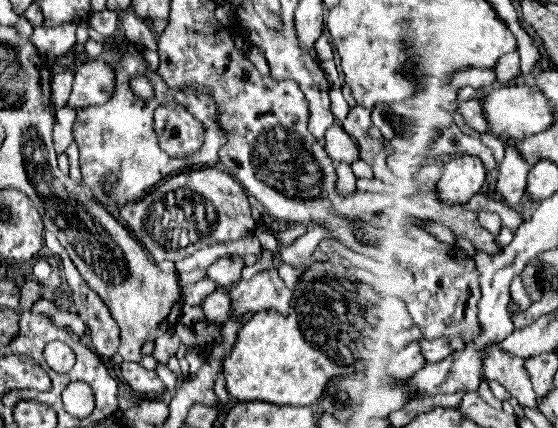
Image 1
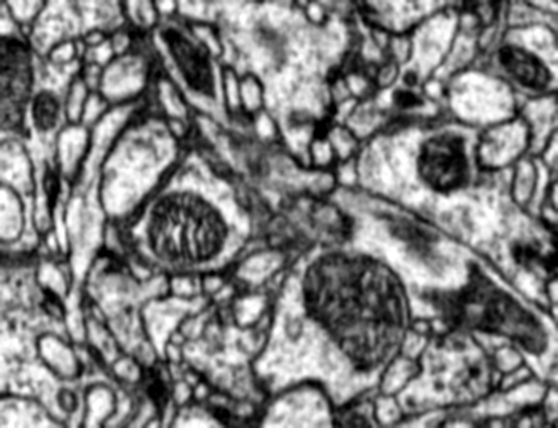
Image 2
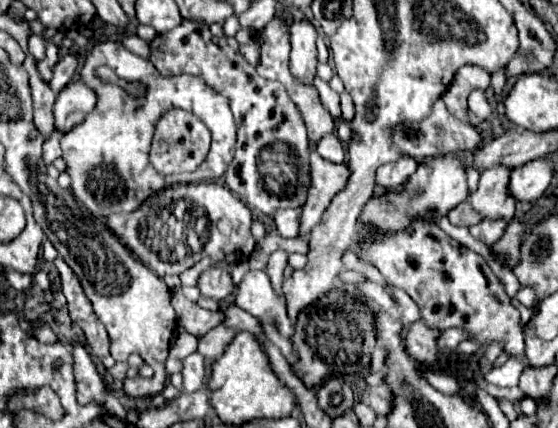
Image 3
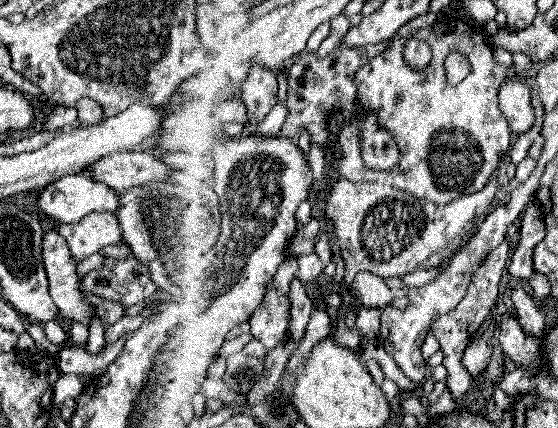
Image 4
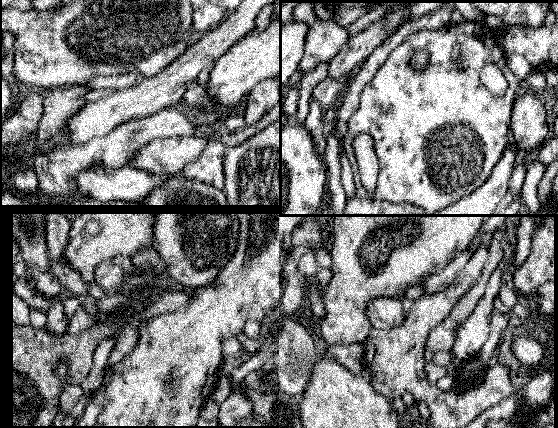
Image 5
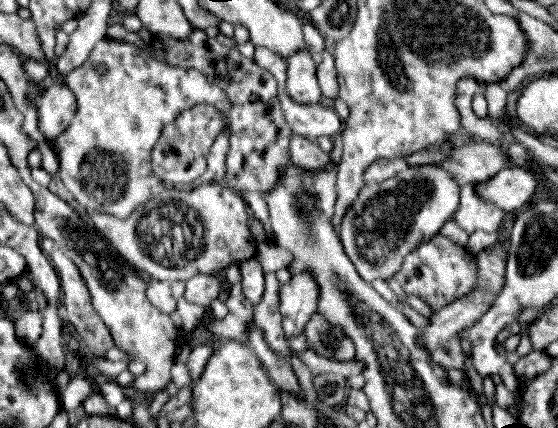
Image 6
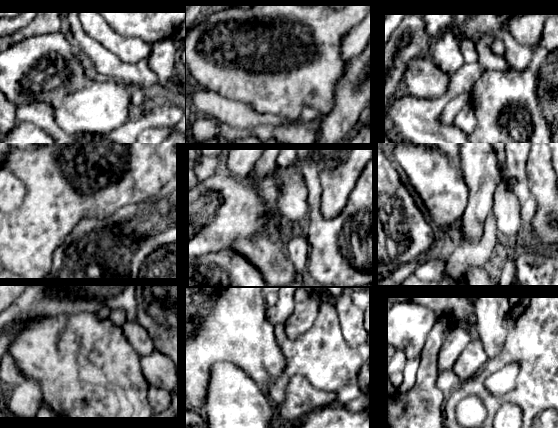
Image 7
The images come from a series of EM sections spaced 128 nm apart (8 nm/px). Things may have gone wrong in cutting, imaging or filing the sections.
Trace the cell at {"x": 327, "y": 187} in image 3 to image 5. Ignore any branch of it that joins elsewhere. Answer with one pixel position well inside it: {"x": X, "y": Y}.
{"x": 289, "y": 107}

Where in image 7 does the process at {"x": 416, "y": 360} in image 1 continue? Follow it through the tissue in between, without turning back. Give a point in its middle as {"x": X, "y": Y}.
{"x": 160, "y": 372}

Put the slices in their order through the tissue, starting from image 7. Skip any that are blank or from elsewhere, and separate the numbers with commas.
7, 2, 1, 3, 6, 4, 5

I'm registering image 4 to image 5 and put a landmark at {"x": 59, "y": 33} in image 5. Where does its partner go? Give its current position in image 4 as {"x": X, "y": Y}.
{"x": 56, "y": 49}

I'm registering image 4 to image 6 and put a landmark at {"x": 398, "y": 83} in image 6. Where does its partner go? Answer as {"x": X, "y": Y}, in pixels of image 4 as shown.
{"x": 158, "y": 90}

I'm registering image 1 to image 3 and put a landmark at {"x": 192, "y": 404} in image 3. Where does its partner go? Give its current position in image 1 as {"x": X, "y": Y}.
{"x": 193, "y": 395}

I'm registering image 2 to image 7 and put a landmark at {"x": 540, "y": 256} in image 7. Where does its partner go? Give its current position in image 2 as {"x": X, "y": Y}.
{"x": 22, "y": 257}

